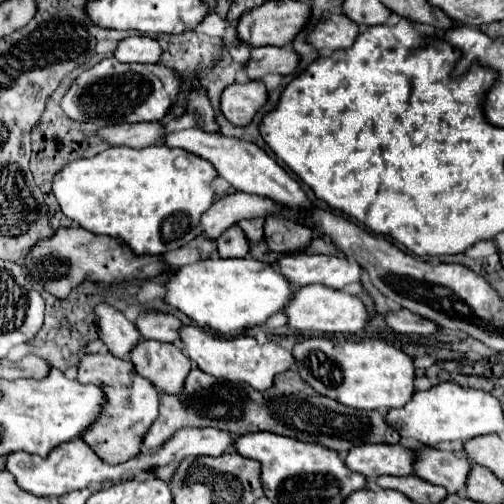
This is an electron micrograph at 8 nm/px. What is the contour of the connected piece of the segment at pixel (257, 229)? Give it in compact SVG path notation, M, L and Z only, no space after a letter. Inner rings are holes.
M253 218L253 220L239 222L239 226L243 228L243 232L247 234L251 242L259 242L263 238L263 224L265 224L265 218Z

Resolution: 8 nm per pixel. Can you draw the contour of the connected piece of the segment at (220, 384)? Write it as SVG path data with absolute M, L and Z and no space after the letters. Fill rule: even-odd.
M191 370L185 378L183 390L179 394L161 394L159 416L149 426L143 436L143 446L159 448L171 434L179 428L217 428L233 436L267 430L273 434L297 438L301 442L317 442L335 450L339 456L345 456L351 446L361 446L369 442L389 442L397 444L399 434L385 424L385 418L377 410L355 410L341 406L339 402L317 394L295 370L279 374L273 382L273 390L253 390L251 386L219 380L201 370Z

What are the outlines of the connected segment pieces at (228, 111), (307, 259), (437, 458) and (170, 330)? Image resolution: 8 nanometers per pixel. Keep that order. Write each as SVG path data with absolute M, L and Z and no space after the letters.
M261 80L231 84L223 90L221 112L235 126L247 126L267 102L267 88Z
M289 254L279 260L279 268L295 286L323 284L329 288L343 288L361 278L361 266L355 260L323 254Z
M415 446L413 450L421 450L421 458L417 458L419 478L445 486L451 494L461 494L465 490L465 480L471 470L467 458L455 452L443 452L427 446Z
M141 310L135 320L137 330L147 340L159 340L159 342L177 342L179 340L179 328L181 320L173 314L163 314L155 310Z

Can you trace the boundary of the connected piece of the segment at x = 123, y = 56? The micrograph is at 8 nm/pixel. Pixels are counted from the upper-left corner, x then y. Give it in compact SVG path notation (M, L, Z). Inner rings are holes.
M129 36L119 42L115 50L115 58L119 62L141 62L141 64L157 64L161 58L161 46L155 38L149 36Z

